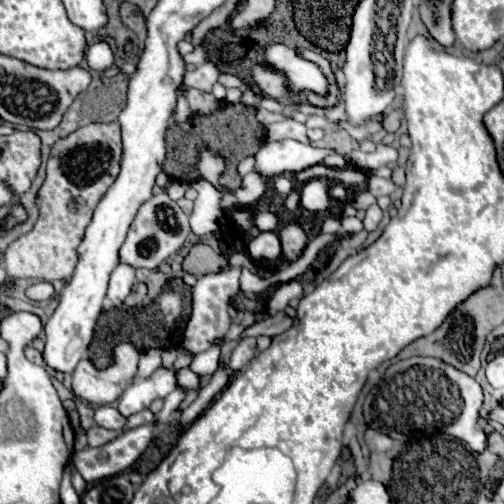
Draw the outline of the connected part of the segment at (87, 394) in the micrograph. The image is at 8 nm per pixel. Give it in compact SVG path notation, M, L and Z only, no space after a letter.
M120 343L114 348L114 361L103 371L96 369L90 359L82 359L72 373L72 391L76 397L92 403L92 405L110 405L114 403L124 389L136 378L138 361L141 353L130 343Z

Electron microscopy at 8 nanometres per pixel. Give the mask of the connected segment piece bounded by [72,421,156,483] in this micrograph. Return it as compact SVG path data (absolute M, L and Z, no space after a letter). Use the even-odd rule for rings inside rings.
M156 421L128 429L102 447L86 447L82 451L76 451L72 463L88 483L122 473L144 453L150 439L154 437L154 431Z

